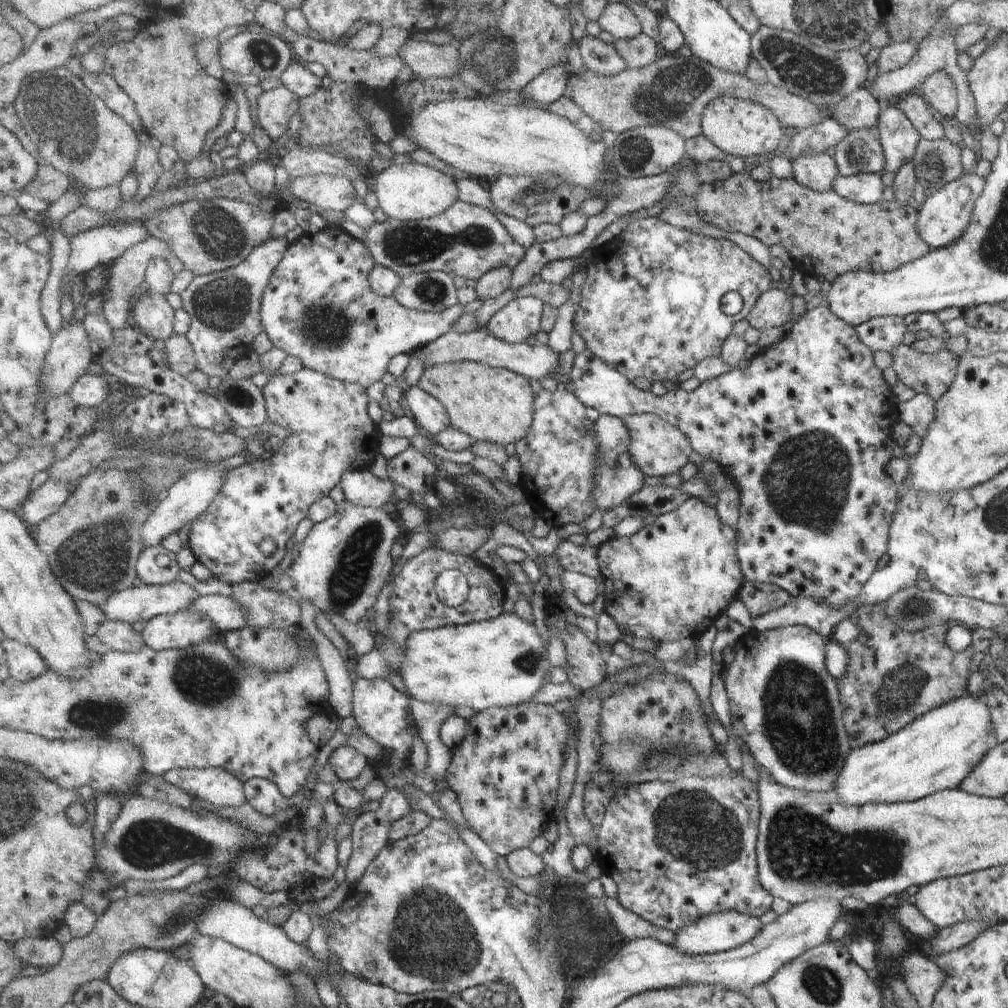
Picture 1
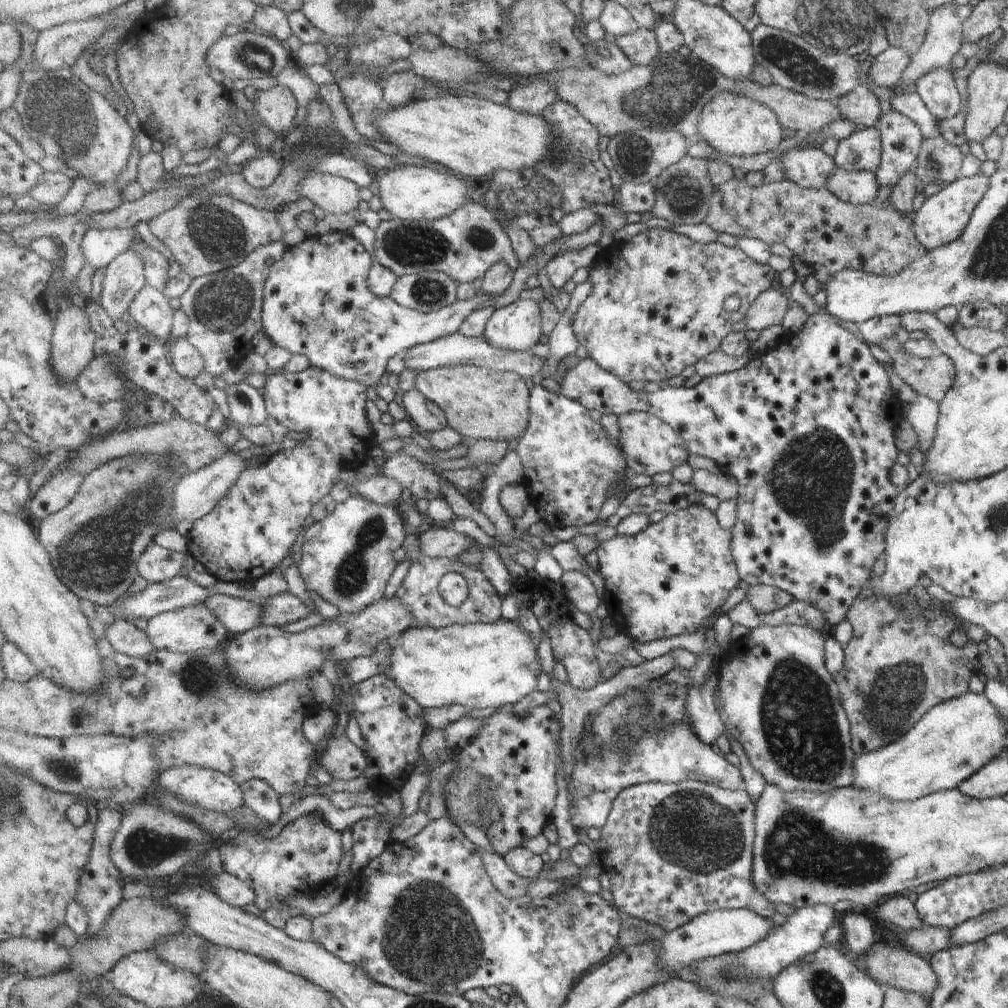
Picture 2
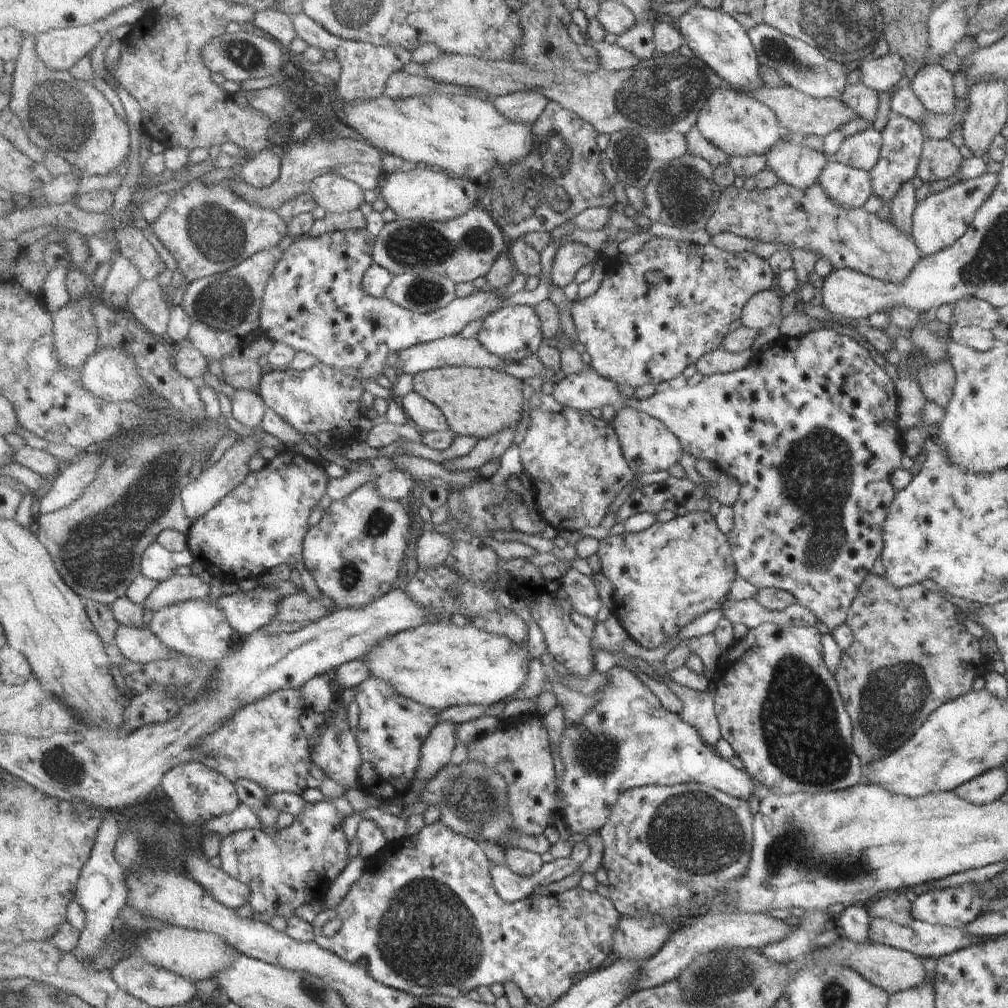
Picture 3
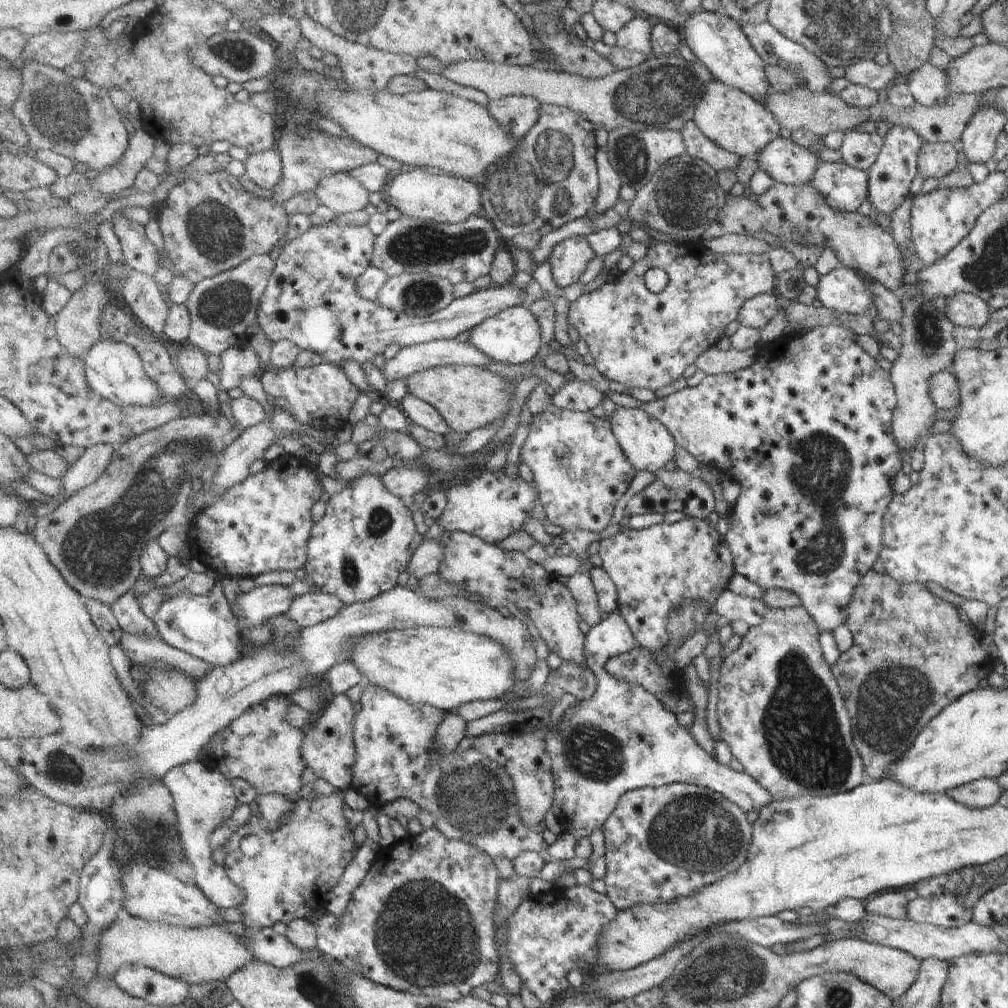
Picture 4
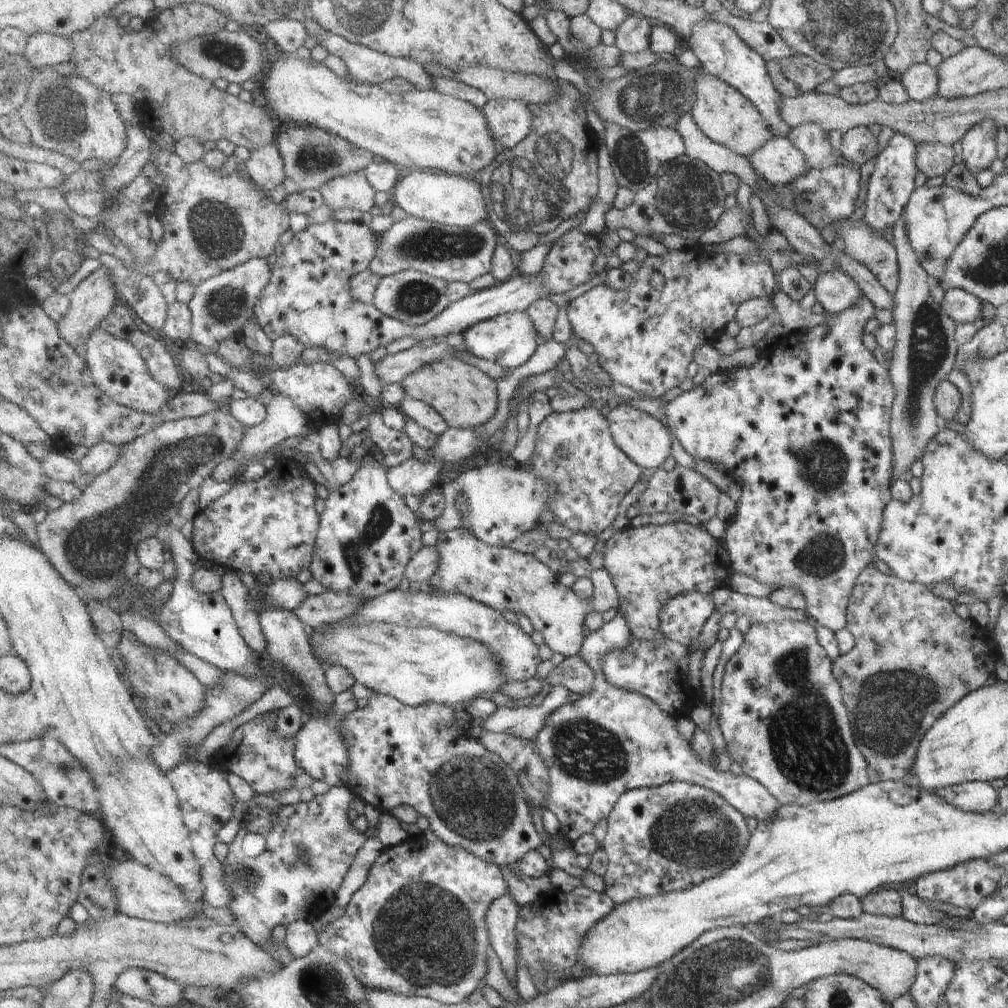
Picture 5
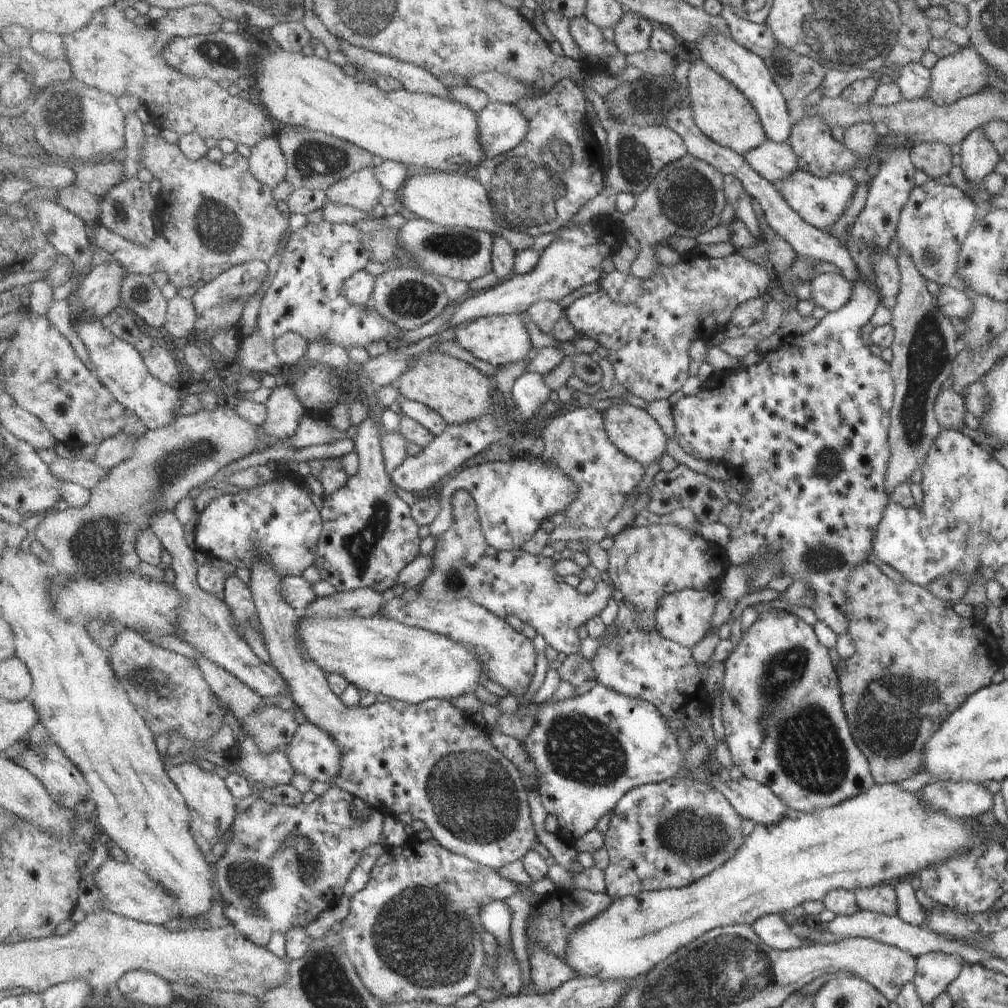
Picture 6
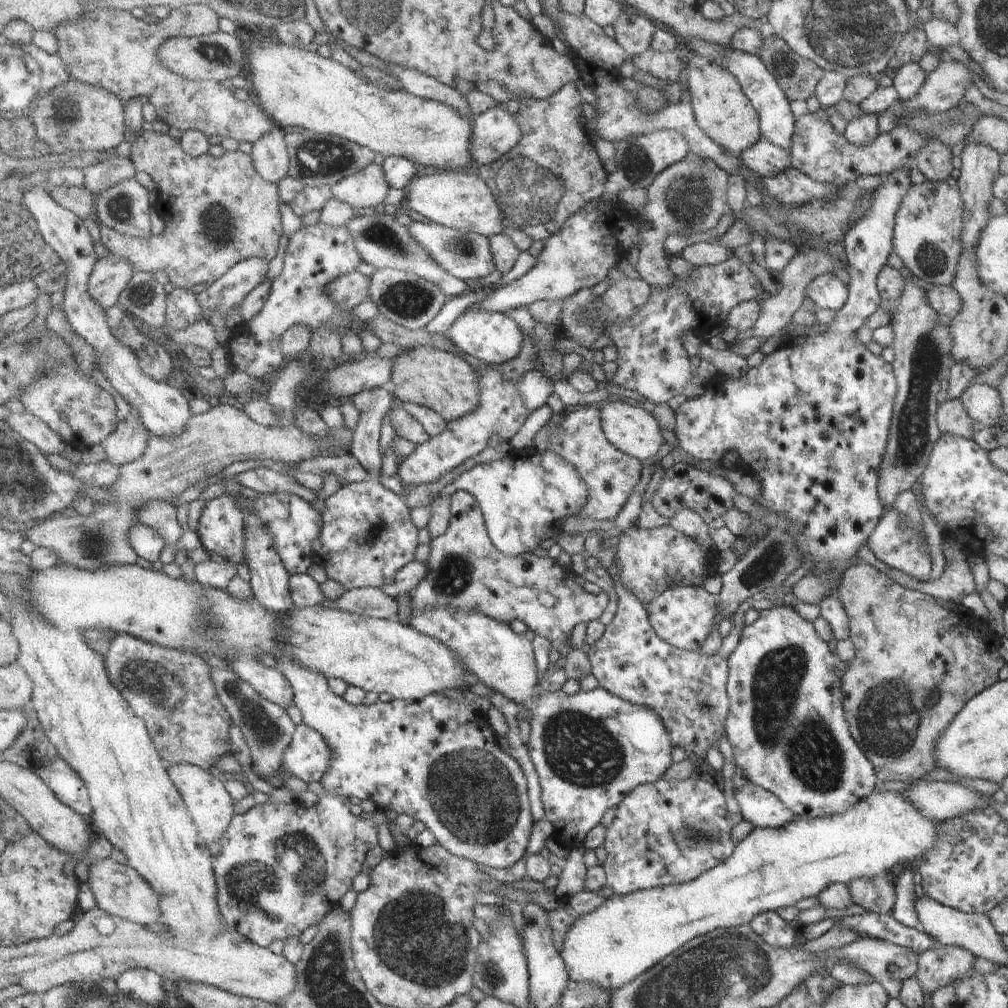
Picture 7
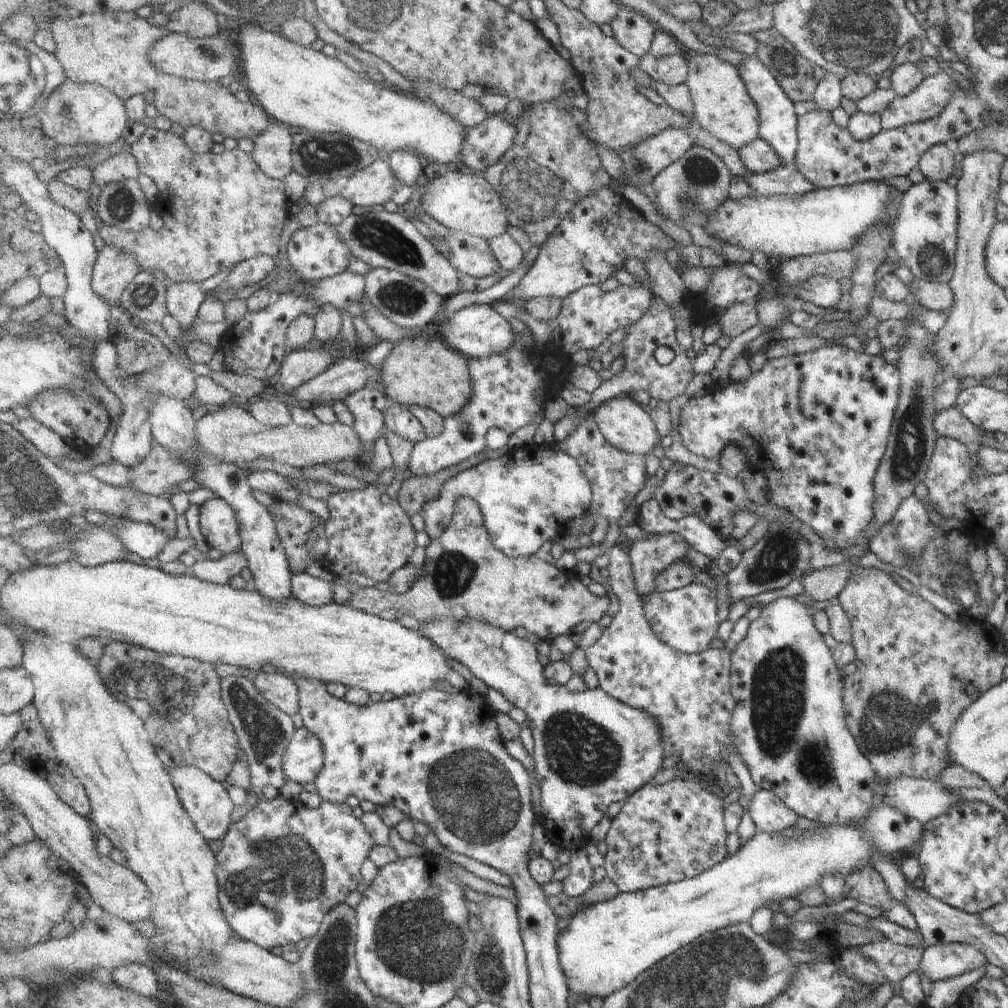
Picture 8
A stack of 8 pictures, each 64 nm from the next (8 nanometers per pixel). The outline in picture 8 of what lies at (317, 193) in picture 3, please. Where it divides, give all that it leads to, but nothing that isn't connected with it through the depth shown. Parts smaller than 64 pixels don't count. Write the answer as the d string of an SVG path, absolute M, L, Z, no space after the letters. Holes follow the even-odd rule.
M378 159L373 165L344 180L341 196L354 206L372 210L375 205L391 201L402 186L393 176L389 160Z

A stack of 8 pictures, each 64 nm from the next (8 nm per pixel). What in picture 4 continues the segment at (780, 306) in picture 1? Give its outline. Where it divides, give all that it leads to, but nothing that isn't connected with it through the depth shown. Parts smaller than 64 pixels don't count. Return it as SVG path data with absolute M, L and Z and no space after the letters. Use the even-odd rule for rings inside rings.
M771 293L751 297L744 302L737 322L741 327L759 329L771 320L778 310L777 298Z

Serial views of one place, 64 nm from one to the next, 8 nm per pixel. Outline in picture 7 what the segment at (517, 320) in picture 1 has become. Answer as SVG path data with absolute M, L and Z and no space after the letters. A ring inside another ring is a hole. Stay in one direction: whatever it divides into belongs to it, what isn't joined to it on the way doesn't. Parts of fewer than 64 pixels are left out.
M485 310L466 311L449 330L450 340L462 353L477 363L491 365L504 364L514 360L523 348L523 328L507 314L485 312Z

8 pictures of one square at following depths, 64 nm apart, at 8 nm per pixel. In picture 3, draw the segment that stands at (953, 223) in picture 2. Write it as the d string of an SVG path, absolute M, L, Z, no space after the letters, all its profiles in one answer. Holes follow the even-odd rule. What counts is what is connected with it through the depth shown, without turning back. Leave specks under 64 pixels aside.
M985 172L973 180L965 179L959 184L931 193L914 206L909 236L919 249L921 258L950 247L958 238L961 238L973 220L975 211L993 192L997 181L995 173Z

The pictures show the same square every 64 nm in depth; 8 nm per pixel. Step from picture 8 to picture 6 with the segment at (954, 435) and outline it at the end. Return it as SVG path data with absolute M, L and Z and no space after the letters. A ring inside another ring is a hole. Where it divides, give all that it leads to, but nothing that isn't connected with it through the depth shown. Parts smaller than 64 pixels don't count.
M950 388L941 390L935 399L934 417L941 429L957 431L963 428L965 408L960 395Z

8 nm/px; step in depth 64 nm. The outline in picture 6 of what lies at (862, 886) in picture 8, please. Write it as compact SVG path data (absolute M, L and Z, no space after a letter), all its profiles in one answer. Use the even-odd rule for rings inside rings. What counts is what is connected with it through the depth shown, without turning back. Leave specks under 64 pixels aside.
M880 882L876 885L852 890L859 911L896 916L896 894L892 884Z

